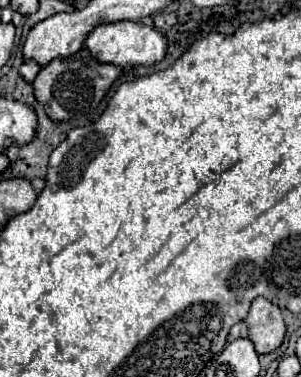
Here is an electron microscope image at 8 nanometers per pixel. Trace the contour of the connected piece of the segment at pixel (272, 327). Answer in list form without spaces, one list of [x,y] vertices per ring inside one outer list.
[[[255,297],[245,323],[249,329],[249,339],[253,341],[257,353],[271,353],[283,343],[285,323],[281,309],[269,299]]]

